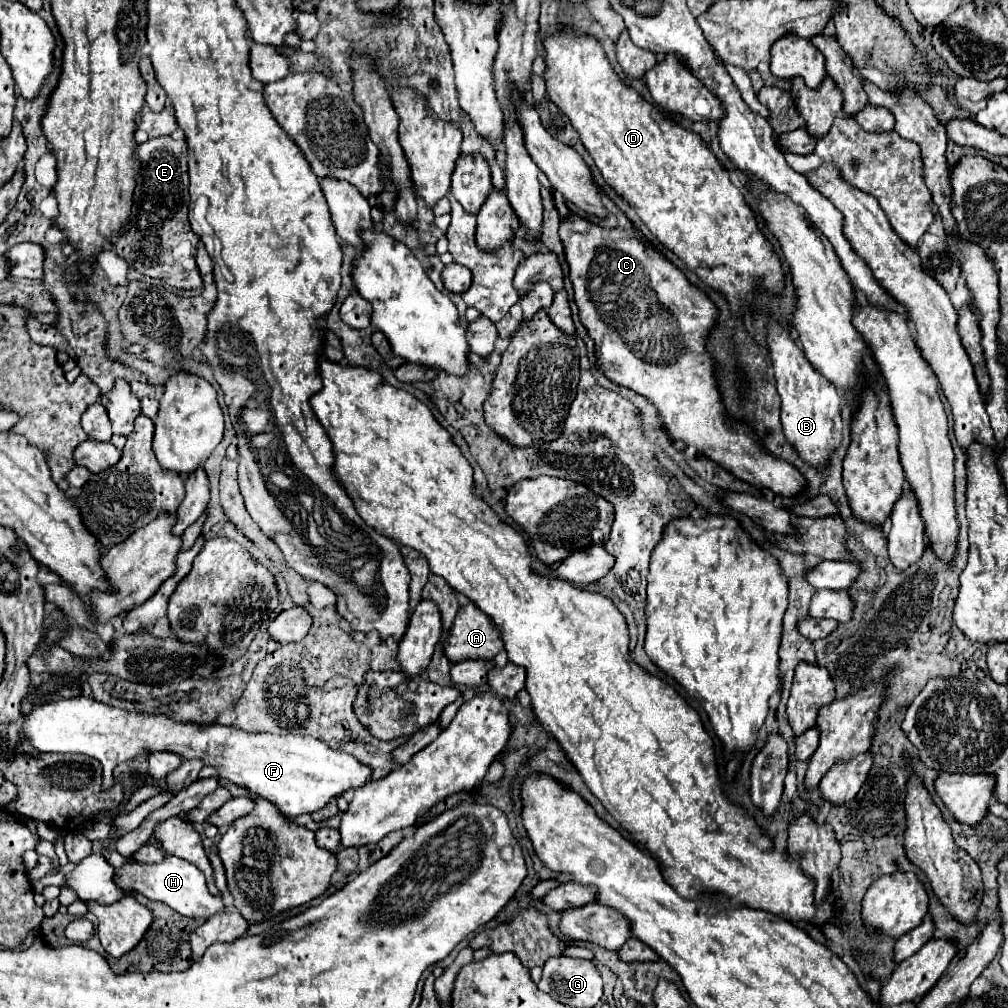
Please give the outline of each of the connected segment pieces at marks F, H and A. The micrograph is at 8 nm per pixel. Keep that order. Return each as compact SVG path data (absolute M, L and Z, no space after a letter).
M88 695L62 699L44 703L28 713L22 713L20 723L20 737L26 739L36 751L40 753L84 753L88 757L94 757L104 767L104 785L112 783L112 771L116 765L124 761L132 761L140 753L158 753L168 751L176 753L184 759L200 759L206 765L212 765L220 771L222 777L230 779L232 783L240 787L248 787L254 793L262 795L264 799L272 801L278 811L284 811L290 817L302 815L302 813L314 813L320 807L324 807L330 799L336 795L362 787L366 781L370 781L370 769L360 765L352 755L346 755L336 749L328 749L322 741L308 737L308 735L272 735L272 733L248 733L236 727L226 727L220 723L188 723L188 721L174 721L172 717L164 713L132 713L114 705L104 705Z
M164 857L162 863L156 865L138 865L134 859L130 859L128 865L124 865L124 869L116 871L116 883L120 887L126 889L126 893L142 893L152 901L162 901L166 905L170 905L174 911L178 911L180 915L192 917L192 919L208 919L216 913L220 913L222 909L226 909L222 897L216 897L208 891L208 883L204 873L194 865L188 863L180 857Z
M474 603L462 607L450 629L450 637L444 641L444 655L452 663L468 659L492 661L496 653L504 649L502 633Z

